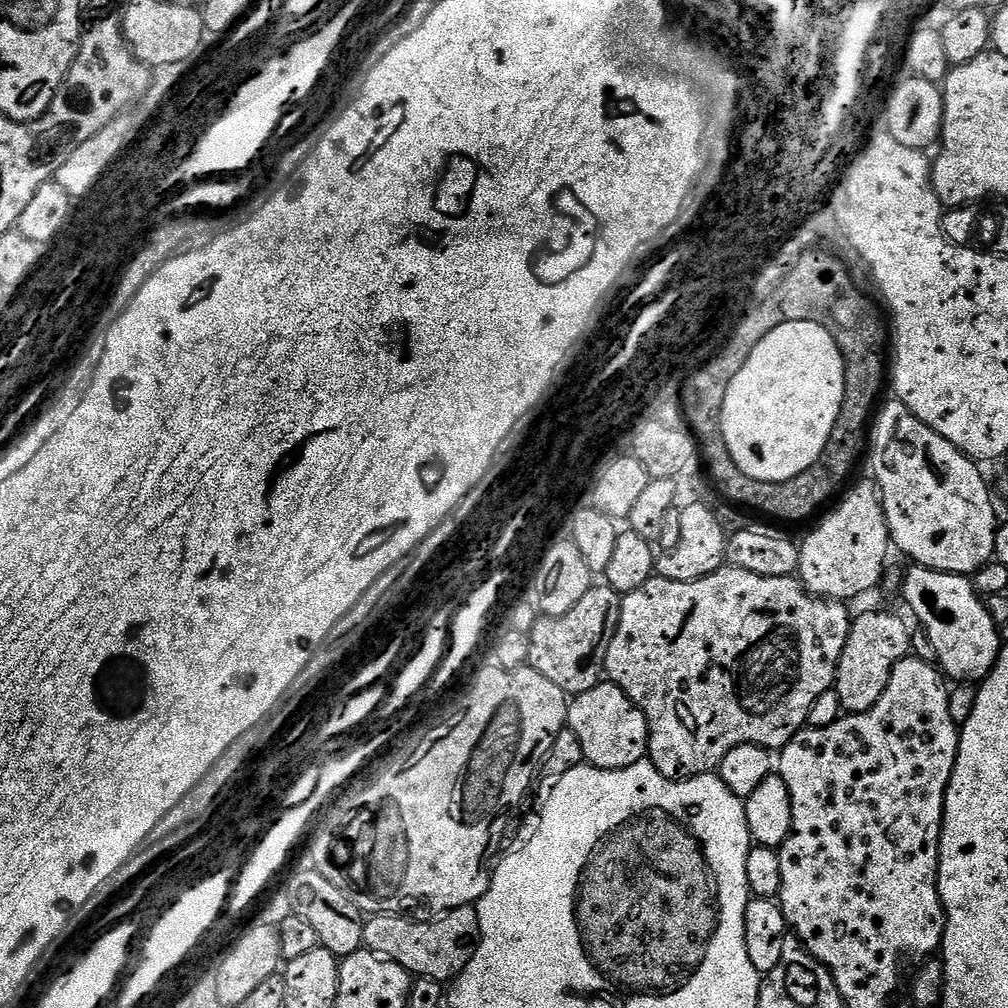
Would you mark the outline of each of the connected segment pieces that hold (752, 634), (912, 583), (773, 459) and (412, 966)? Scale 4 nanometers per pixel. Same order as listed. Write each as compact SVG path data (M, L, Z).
M725 566L706 578L698 578L694 582L670 582L666 578L653 575L638 590L627 593L620 602L618 630L614 630L614 638L610 638L610 650L606 650L604 670L607 679L616 684L642 710L648 723L647 759L662 775L671 780L689 780L695 776L707 776L715 773L720 767L722 758L734 750L734 746L756 744L759 748L779 750L785 748L808 723L810 706L814 706L820 695L833 691L836 682L838 662L842 658L842 650L846 646L846 638L850 634L853 617L848 616L849 605L838 600L825 600L822 596L813 596L796 576L759 576L750 574L750 570L742 570Z
M919 566L909 569L908 576L906 572L902 580L904 600L920 619L919 627L930 638L941 673L949 681L957 680L960 684L983 682L1000 657L1002 641L1001 629L994 618L990 618L987 603L977 592L975 583L967 576L955 576L949 572L935 572Z
M787 320L785 324L779 324L777 328L770 330L770 334L766 334L760 339L758 346L754 346L750 358L746 358L746 366L742 366L742 370L738 370L738 374L734 374L734 382L730 382L730 390L726 390L726 402L722 402L722 422L720 423L722 434L726 438L726 446L734 458L738 470L742 470L742 474L746 474L758 482L786 482L790 478L802 474L810 466L814 466L814 462L818 462L818 458L824 453L826 442L834 430L836 408L840 408L840 364L835 338L832 333L822 326L818 326L818 322Z
M475 907L455 908L431 920L416 920L406 915L369 915L364 922L364 948L369 952L376 952L385 960L393 960L402 966L413 977L441 982L455 981L456 977L466 970L470 958L480 944L480 923Z

